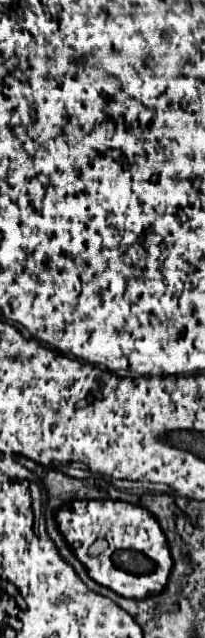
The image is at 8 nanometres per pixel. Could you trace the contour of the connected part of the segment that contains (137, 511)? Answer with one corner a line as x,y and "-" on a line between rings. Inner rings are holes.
73,500
63,504
55,518
63,538
69,544
79,542
75,556
101,586
125,598
149,598
151,594
161,594
167,586
171,552
151,512
121,500

